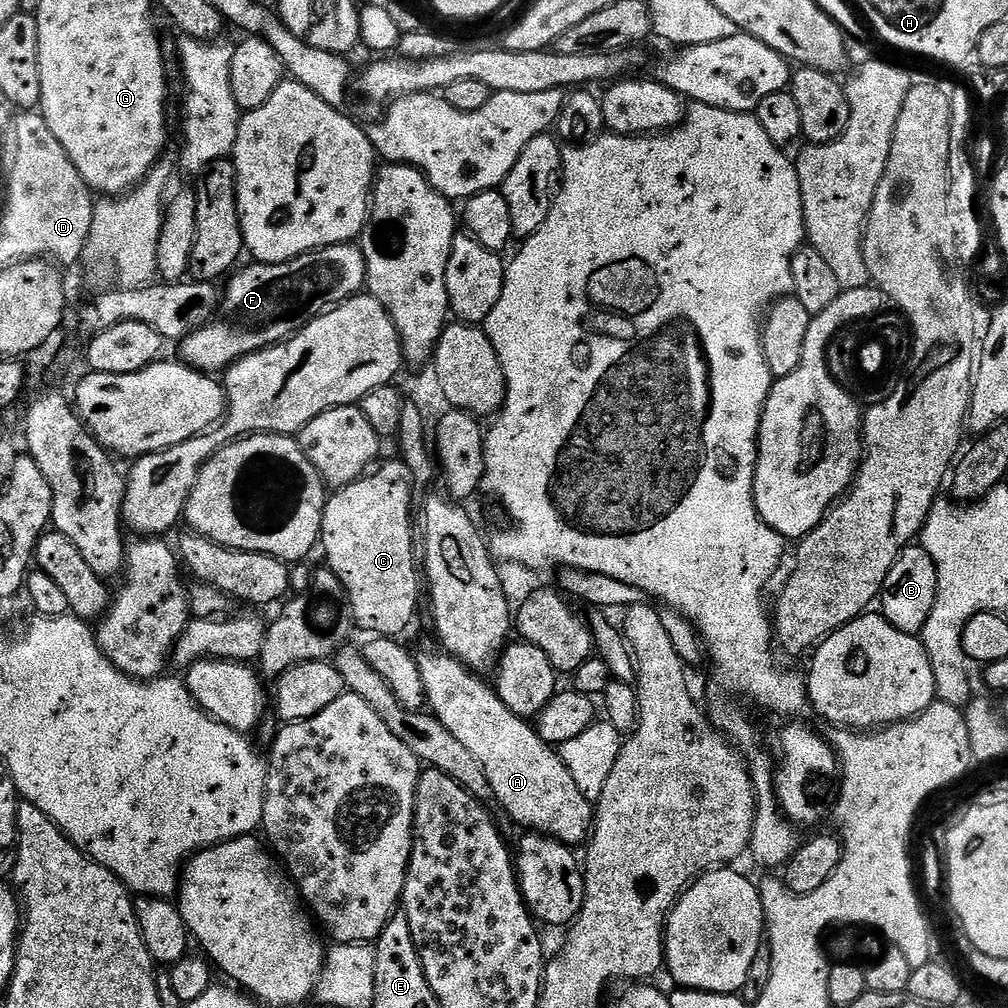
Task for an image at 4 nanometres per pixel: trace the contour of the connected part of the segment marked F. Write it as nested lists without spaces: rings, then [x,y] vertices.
[[[352,242],[319,248],[290,262],[253,263],[251,267],[241,267],[227,281],[220,324],[219,320],[208,324],[179,341],[179,359],[188,367],[209,374],[223,373],[244,357],[296,336],[312,320],[325,316],[350,297],[361,295],[368,282],[364,249]]]

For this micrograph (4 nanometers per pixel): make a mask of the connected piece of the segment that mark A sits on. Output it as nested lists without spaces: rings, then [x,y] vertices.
[[[443,650],[421,651],[416,661],[418,670],[422,670],[424,699],[431,715],[442,722],[442,726],[446,726],[446,730],[450,730],[450,734],[454,734],[454,738],[458,738],[458,742],[462,742],[462,746],[474,754],[474,758],[478,758],[482,770],[486,770],[486,782],[490,782],[492,800],[500,803],[508,811],[509,818],[521,824],[524,830],[531,830],[541,836],[552,836],[569,846],[583,845],[594,827],[594,804],[584,797],[582,790],[578,790],[559,751],[547,744],[525,717],[508,709],[491,683],[483,684],[480,681],[483,679],[455,656],[449,656]]]

